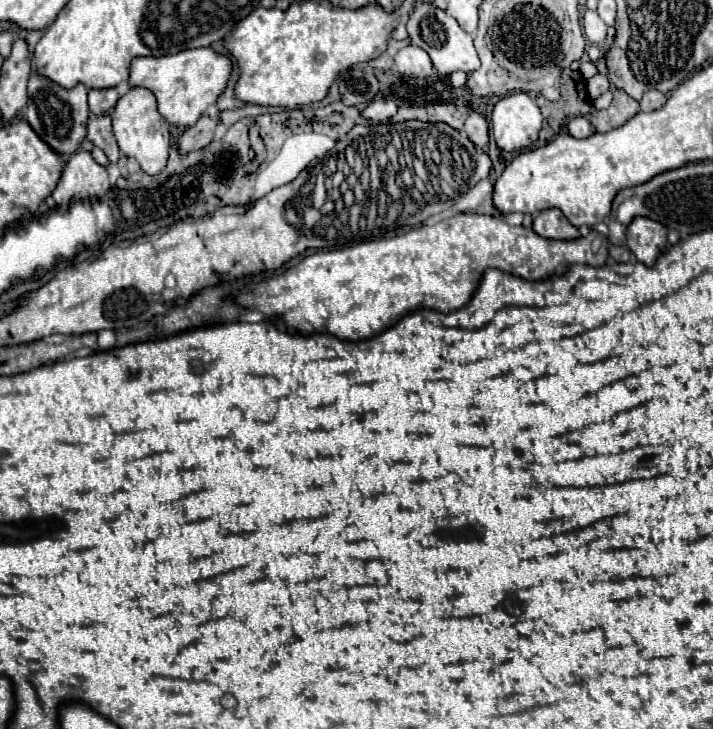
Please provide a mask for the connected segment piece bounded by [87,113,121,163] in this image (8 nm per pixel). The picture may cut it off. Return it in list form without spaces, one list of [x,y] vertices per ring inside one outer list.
[[[103,113],[103,115],[89,115],[89,125],[87,125],[87,139],[93,141],[95,147],[101,147],[109,161],[115,163],[119,159],[119,145],[113,137],[111,131],[111,113]]]

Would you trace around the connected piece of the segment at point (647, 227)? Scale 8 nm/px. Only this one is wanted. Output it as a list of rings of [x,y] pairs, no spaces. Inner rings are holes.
[[[635,217],[627,227],[627,247],[631,253],[651,267],[667,245],[667,227],[647,217]]]

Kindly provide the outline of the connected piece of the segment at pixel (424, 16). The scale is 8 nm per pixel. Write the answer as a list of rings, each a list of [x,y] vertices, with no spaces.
[[[417,3],[409,21],[407,21],[407,31],[409,31],[411,41],[429,53],[435,69],[441,75],[449,75],[457,69],[471,73],[479,67],[479,57],[477,57],[477,51],[473,47],[473,37],[467,31],[463,31],[453,17],[449,17],[445,11],[437,9],[435,5]]]

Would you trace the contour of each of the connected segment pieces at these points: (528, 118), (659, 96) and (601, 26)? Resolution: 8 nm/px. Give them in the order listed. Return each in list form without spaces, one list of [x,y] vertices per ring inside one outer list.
[[[523,91],[499,99],[493,109],[493,137],[503,151],[519,151],[537,143],[543,115]]]
[[[649,91],[647,95],[643,95],[643,99],[639,101],[641,105],[641,111],[655,111],[659,107],[663,107],[663,103],[667,101],[667,97],[659,91]]]
[[[585,9],[585,13],[583,13],[583,29],[585,29],[585,35],[587,35],[587,39],[591,43],[603,43],[605,41],[607,25],[599,19],[597,11]]]

